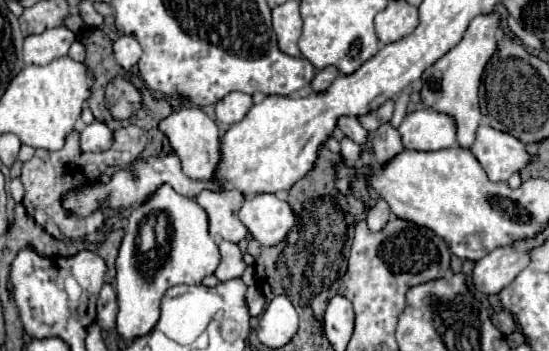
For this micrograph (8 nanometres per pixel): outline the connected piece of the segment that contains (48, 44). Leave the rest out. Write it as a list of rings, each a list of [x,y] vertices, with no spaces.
[[[53,27],[39,35],[29,35],[23,43],[23,59],[27,65],[47,65],[65,57],[75,39],[75,33],[67,27]]]

